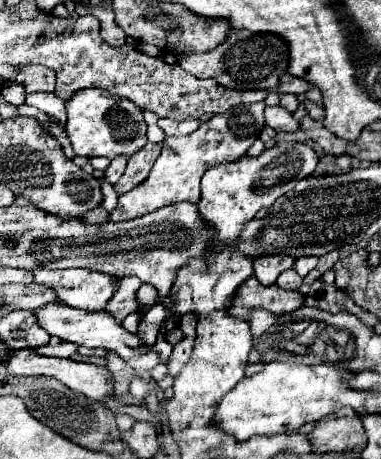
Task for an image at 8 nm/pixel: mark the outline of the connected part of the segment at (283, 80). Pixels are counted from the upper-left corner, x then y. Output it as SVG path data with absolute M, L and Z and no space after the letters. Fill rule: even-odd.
M284 73L284 77L280 77L280 93L292 93L292 95L298 95L298 93L306 93L310 91L312 85L308 85L306 79L300 79L300 77L294 77L290 73Z

